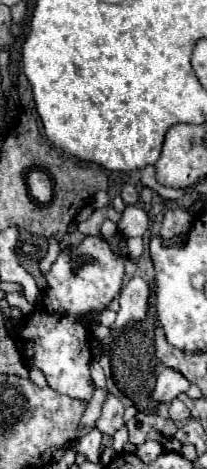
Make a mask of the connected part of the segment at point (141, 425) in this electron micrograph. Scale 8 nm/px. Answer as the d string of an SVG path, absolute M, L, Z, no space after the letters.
M137 413L127 423L127 431L129 431L129 443L133 445L141 445L145 441L167 443L177 433L177 423L173 423L171 419L163 419L159 415Z

